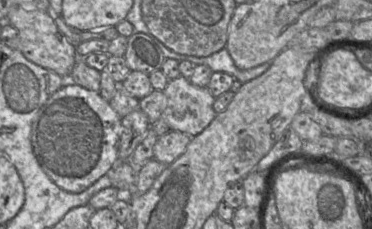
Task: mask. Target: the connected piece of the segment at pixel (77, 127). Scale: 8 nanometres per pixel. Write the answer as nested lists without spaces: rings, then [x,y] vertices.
[[[66,81],[38,111],[32,124],[31,143],[46,175],[61,189],[80,193],[120,161],[121,134],[122,118],[99,92]]]

